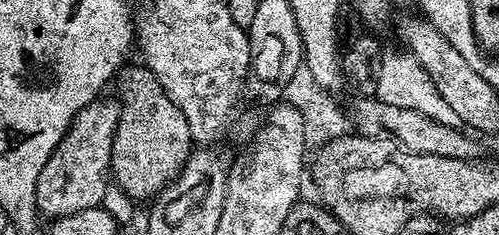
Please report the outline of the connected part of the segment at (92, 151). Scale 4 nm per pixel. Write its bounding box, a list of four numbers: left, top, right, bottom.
[38,96,120,219]

